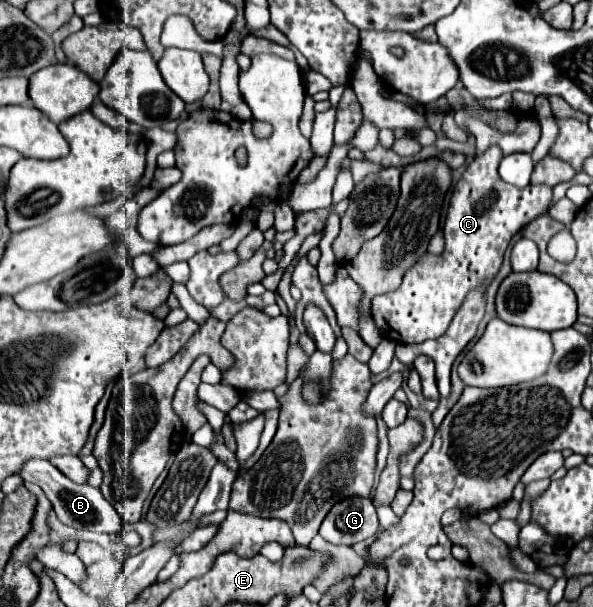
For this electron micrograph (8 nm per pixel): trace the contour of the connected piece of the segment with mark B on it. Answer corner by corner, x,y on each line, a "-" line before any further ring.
32,459
28,461
18,475
26,481
26,483
36,483
44,489
44,493
48,495
48,499
54,505
54,511
58,515
58,519
64,525
70,525
74,529
88,529
88,531
96,531
96,533
116,533
114,529
118,529
118,513
114,511
114,507
104,499
104,495
100,493
98,487
92,485
78,485
74,481
70,481
58,467
54,467
50,461
42,461
42,459

